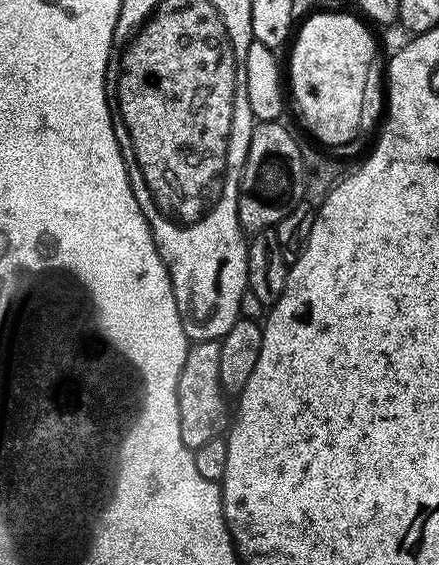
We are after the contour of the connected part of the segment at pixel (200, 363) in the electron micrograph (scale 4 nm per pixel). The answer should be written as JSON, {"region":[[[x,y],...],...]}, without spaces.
{"region":[[[217,339],[190,343],[186,348],[184,369],[178,382],[178,412],[180,413],[180,441],[194,452],[207,441],[219,438],[228,427],[228,396],[220,385],[220,342]]]}

